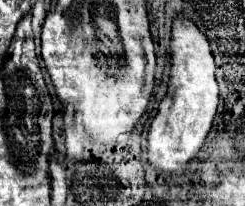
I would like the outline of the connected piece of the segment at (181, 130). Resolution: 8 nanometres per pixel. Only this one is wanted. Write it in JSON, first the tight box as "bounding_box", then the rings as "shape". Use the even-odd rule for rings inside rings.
{"bounding_box":[149,16,217,174],"shape":[[[175,16],[171,34],[171,74],[167,96],[159,104],[159,112],[149,130],[149,162],[167,174],[181,172],[201,150],[217,110],[217,80],[211,44],[197,24],[189,18]]]}

